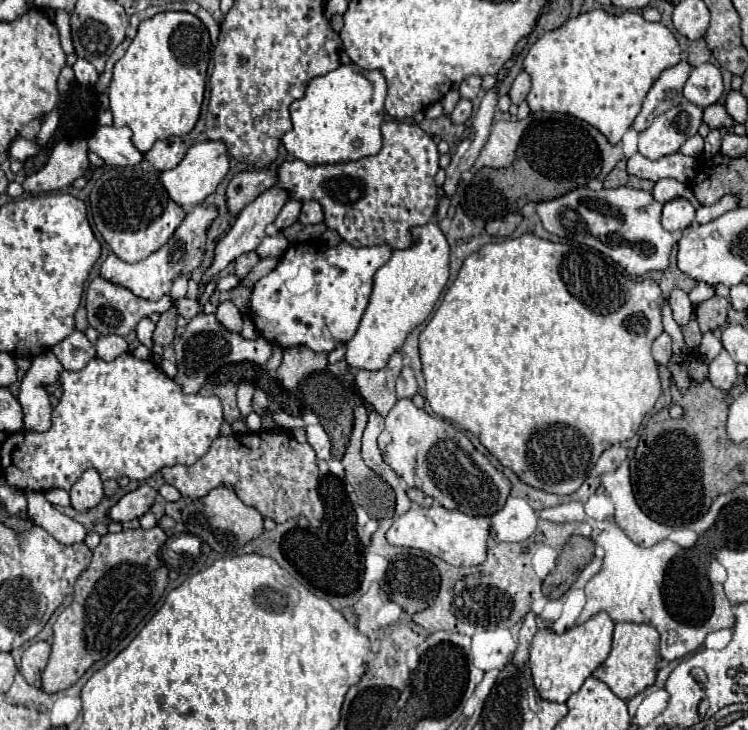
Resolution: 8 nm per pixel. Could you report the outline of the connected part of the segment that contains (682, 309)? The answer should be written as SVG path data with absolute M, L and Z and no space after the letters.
M673 290L671 298L669 298L669 306L673 310L673 318L679 326L687 326L691 320L691 300L687 298L687 294L683 290Z

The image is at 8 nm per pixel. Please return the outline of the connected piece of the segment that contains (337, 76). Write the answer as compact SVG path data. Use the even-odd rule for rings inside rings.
M347 64L339 66L337 70L313 78L307 84L307 90L301 100L295 100L289 110L291 110L291 122L293 130L289 130L283 136L285 150L293 154L297 160L303 160L309 166L321 166L321 164L341 164L341 162L351 162L359 160L365 156L373 156L381 150L381 124L385 116L385 102L387 96L387 84L385 78L379 70L363 70L357 64Z

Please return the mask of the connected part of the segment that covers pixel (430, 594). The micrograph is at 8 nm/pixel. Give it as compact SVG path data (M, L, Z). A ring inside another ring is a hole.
M413 552L397 554L385 576L383 590L397 602L407 614L421 612L429 608L439 594L439 572L433 562L425 556L415 556L415 562L409 560Z

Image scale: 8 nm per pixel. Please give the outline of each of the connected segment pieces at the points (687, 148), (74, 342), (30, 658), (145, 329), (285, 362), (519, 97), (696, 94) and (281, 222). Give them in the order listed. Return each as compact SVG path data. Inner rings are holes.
M695 134L693 138L689 138L683 146L681 146L681 154L685 154L685 156L697 156L697 154L701 154L701 150L703 150L703 138L699 136L699 134Z
M75 330L69 338L65 338L63 342L53 346L51 351L63 364L65 370L81 370L87 366L89 360L95 358L95 346L79 330ZM63 350L69 350L69 352L63 352ZM61 354L63 354L63 358L61 358Z
M33 642L29 648L25 648L21 658L21 674L29 684L39 684L39 678L47 666L49 654L51 654L49 642Z
M143 318L139 324L137 324L137 338L143 346L147 346L149 350L153 348L153 330L155 330L155 324L149 320L149 318Z
M305 346L287 348L287 350L283 350L283 360L281 360L281 366L277 368L277 380L287 390L293 390L305 376L309 376L311 372L323 370L325 366L327 366L325 352L315 354L313 350L309 350Z
M521 72L521 74L515 78L515 82L513 82L511 90L509 90L511 102L513 102L513 104L521 104L521 102L525 100L529 88L531 88L531 80L529 80L529 76L527 76L525 72Z
M701 64L693 68L689 80L685 82L683 96L701 108L715 104L723 96L723 78L719 68L713 64Z
M287 200L287 202L285 202L285 206L281 208L281 212L279 212L279 216L275 218L275 222L273 222L273 224L275 224L279 230L283 230L283 228L291 226L293 222L297 222L299 210L301 210L301 202L297 202L297 200Z

